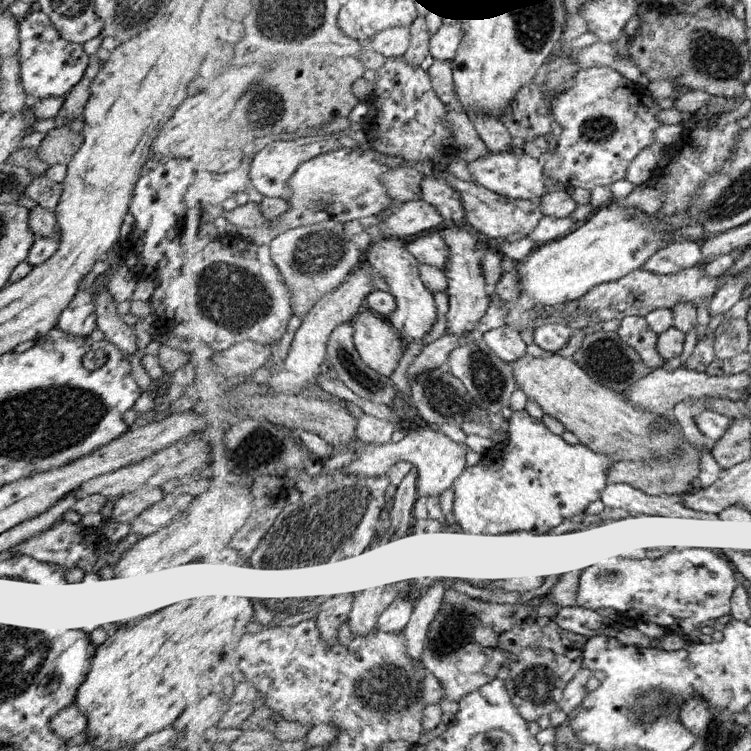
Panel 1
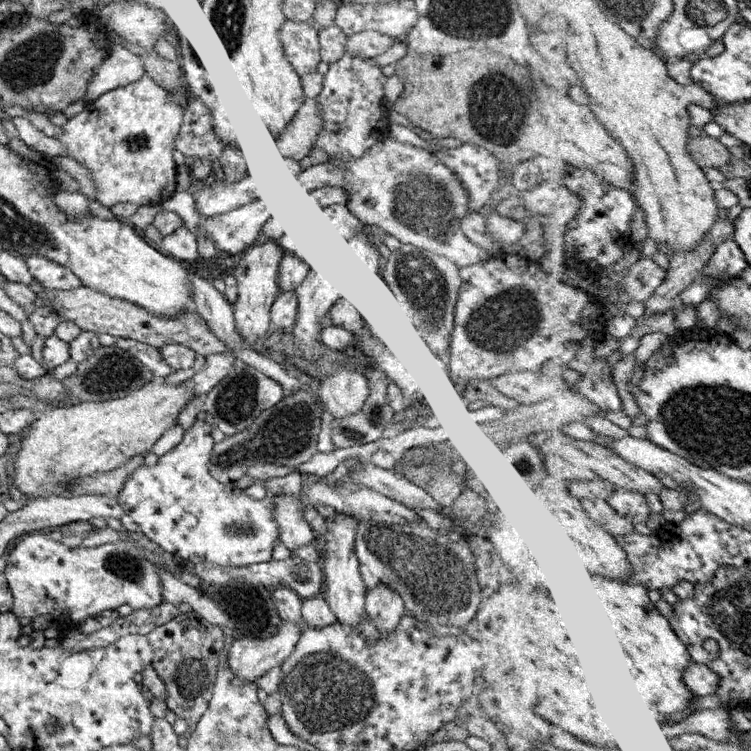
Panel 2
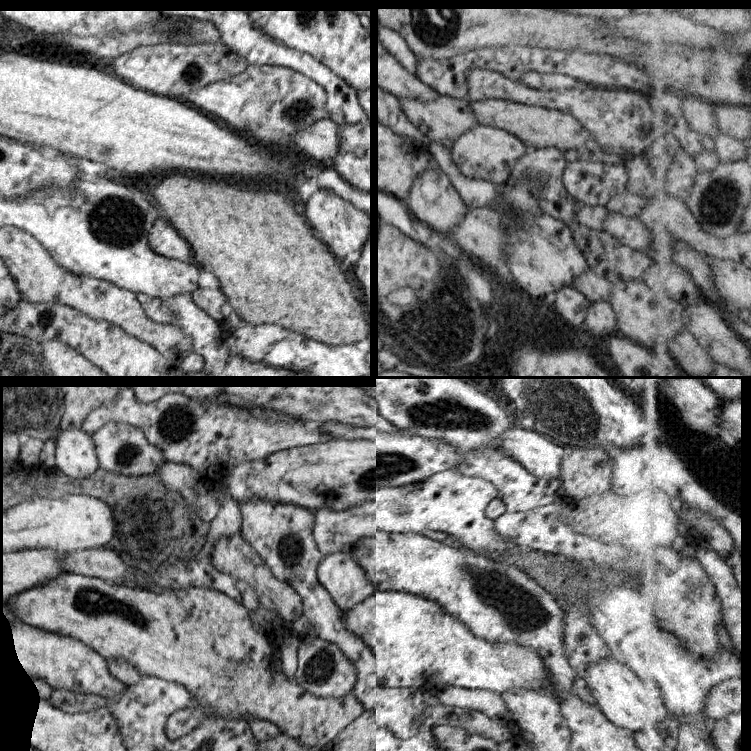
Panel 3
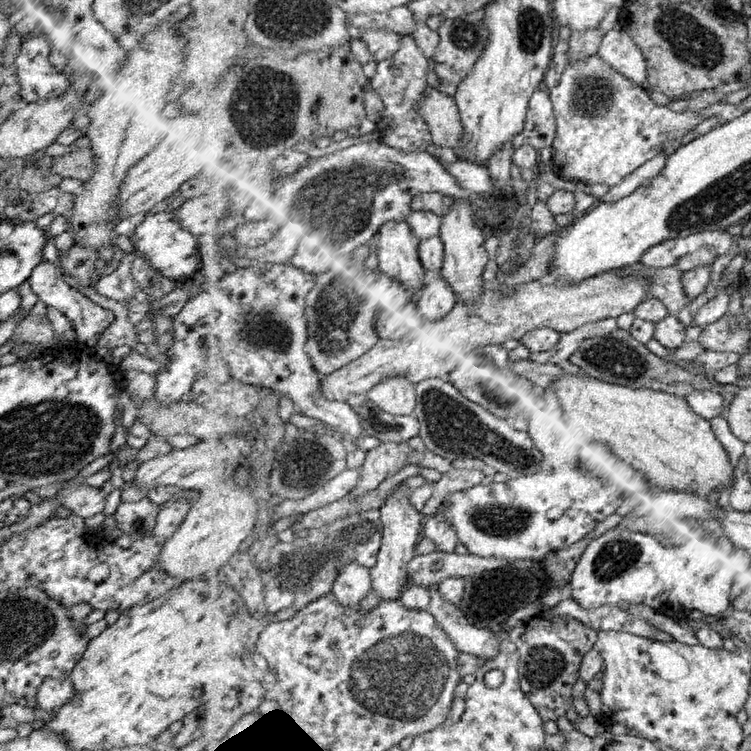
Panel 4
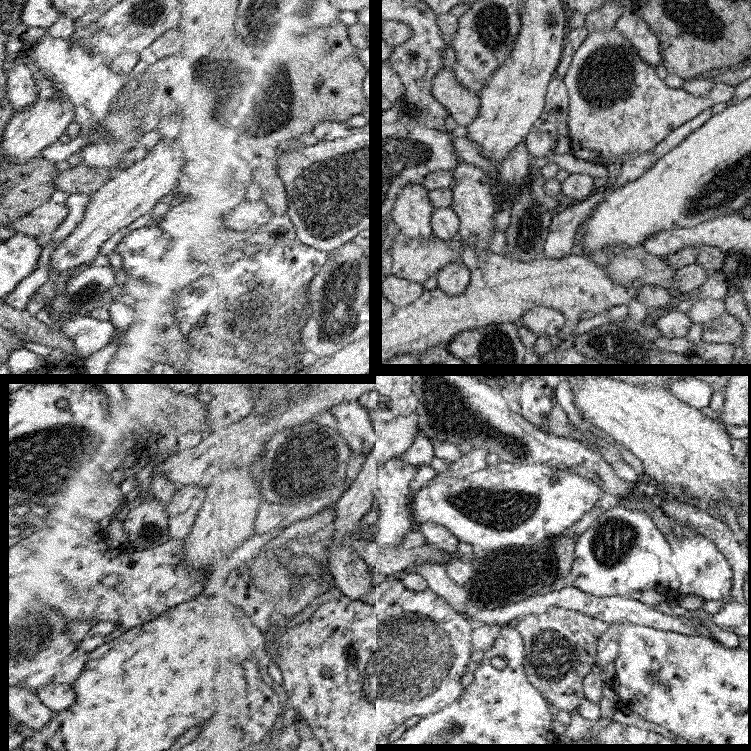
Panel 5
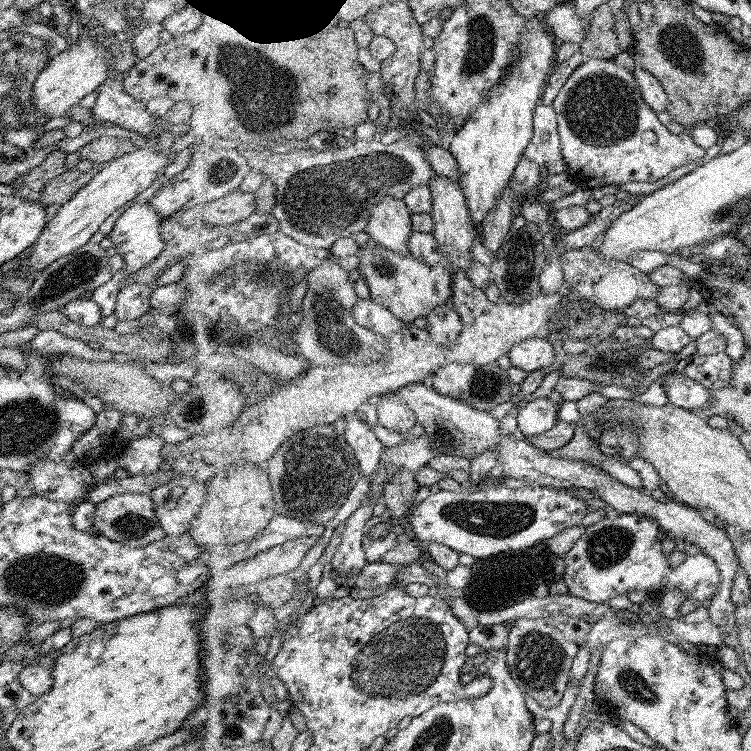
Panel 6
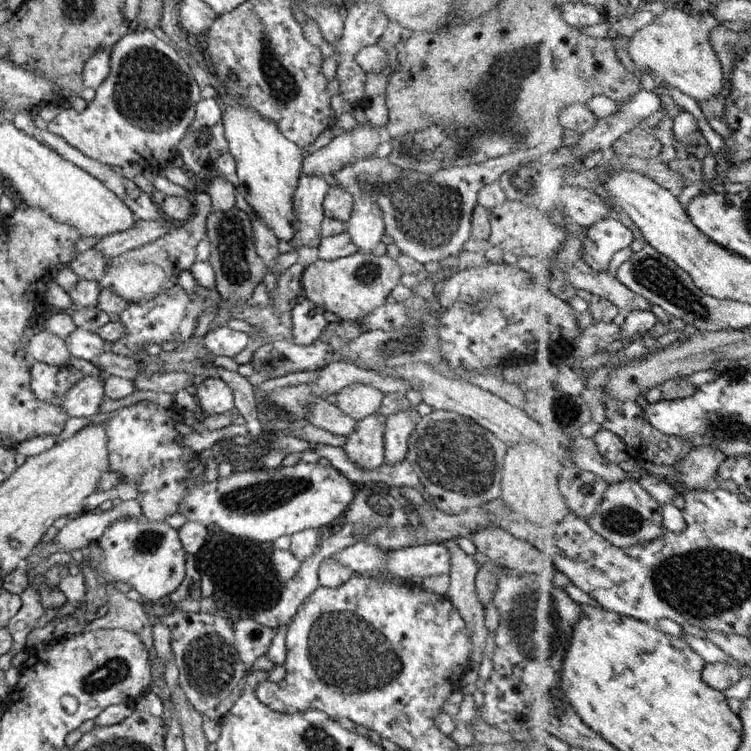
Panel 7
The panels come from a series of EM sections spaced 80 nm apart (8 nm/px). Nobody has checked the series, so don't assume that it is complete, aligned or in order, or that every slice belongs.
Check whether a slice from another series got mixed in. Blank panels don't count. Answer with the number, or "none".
3

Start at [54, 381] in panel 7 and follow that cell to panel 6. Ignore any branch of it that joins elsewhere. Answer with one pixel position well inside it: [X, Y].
[715, 373]

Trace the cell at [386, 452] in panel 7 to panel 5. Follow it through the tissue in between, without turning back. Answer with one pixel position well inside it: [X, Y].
[354, 422]

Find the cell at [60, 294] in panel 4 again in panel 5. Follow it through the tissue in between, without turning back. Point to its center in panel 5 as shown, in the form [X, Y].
[88, 334]

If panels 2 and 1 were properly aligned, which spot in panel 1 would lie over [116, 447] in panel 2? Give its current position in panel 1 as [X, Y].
[605, 436]

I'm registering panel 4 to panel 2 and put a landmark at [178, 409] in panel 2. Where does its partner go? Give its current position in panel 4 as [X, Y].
[549, 396]

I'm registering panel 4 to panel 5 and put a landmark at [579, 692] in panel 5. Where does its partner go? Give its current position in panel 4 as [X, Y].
[569, 703]

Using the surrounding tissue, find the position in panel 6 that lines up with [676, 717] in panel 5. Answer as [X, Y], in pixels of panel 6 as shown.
[651, 723]

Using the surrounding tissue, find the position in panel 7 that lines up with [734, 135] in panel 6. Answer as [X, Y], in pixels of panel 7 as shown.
[22, 105]

